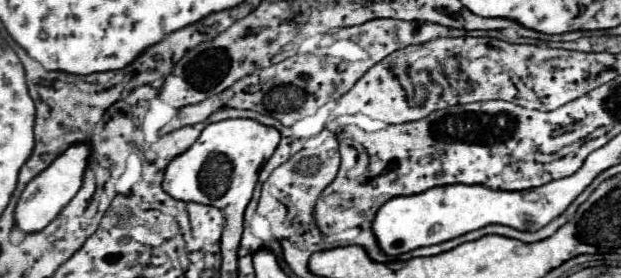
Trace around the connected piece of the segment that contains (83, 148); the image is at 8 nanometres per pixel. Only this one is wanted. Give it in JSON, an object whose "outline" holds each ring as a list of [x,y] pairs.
{"outline":[[[78,141],[78,143],[70,145],[70,149],[60,153],[48,169],[44,169],[38,177],[34,177],[26,185],[26,189],[18,201],[16,229],[20,229],[22,233],[34,233],[34,231],[44,229],[82,187],[82,177],[84,177],[88,159],[90,159],[90,143]]]}

